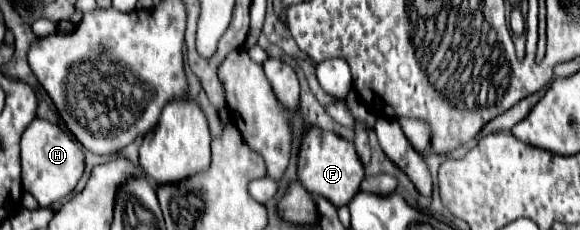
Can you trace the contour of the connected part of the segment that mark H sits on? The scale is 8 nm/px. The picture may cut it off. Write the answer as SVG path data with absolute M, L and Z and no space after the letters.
M35 117L21 137L21 165L23 189L31 193L41 207L49 207L75 189L85 169L85 153L67 129L47 119Z

